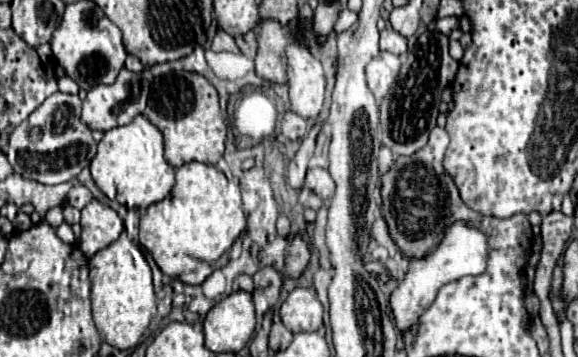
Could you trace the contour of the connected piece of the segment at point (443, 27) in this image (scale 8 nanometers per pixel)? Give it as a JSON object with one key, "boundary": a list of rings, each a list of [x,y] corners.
{"boundary":[[[446,17],[446,19],[436,19],[436,21],[430,21],[428,27],[430,29],[436,29],[438,33],[444,33],[444,35],[449,36],[450,31],[458,25],[458,19],[456,17]]]}

